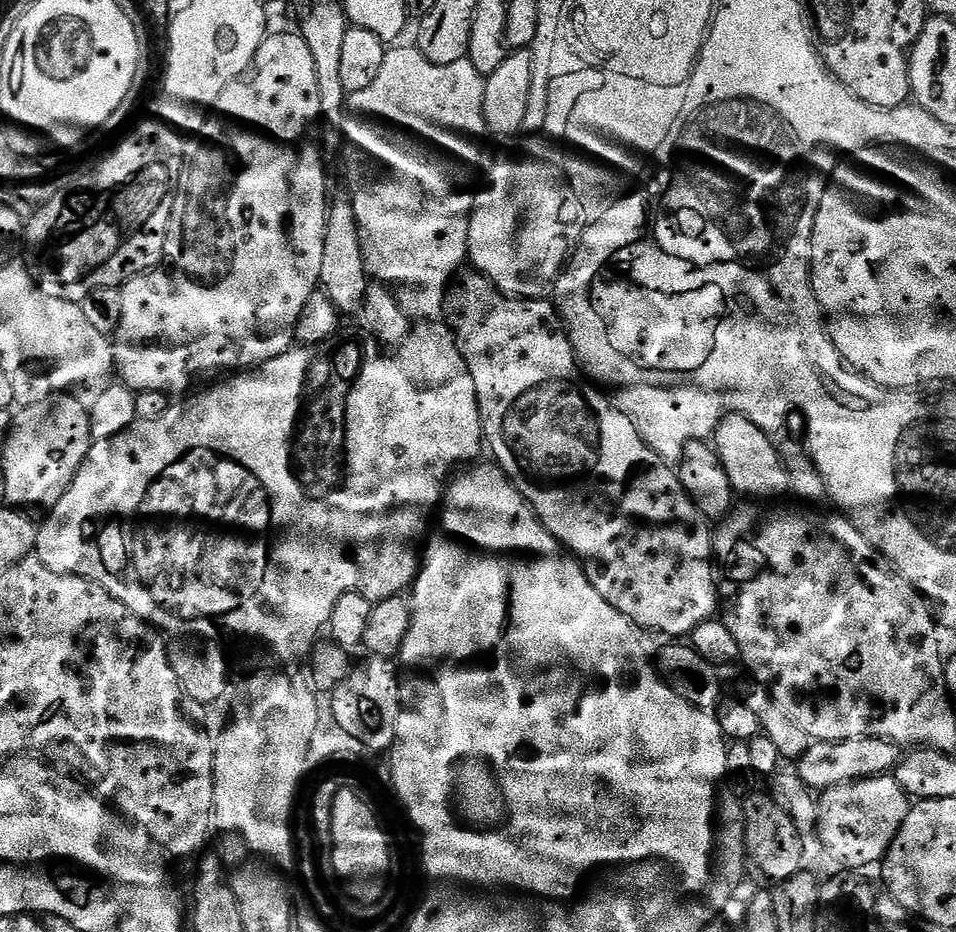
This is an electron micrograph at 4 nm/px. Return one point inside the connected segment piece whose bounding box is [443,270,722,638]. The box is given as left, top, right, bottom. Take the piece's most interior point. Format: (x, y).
(609, 499)

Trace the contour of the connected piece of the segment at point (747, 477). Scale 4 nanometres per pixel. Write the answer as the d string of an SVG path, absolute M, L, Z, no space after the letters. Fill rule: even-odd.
M733 414L724 417L724 421L716 427L714 447L716 457L722 462L726 470L726 478L730 478L733 493L740 492L744 498L753 501L772 500L775 496L788 496L792 491L790 474L784 468L784 460L780 457L780 450L769 433L764 432L748 416Z

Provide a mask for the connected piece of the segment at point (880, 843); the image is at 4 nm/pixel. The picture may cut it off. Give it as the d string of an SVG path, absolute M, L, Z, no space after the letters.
M895 775L872 776L868 780L855 780L849 784L839 784L836 788L825 788L819 793L819 827L818 840L830 854L848 870L859 870L870 863L883 861L890 850L902 822L906 822L910 797L898 786Z

